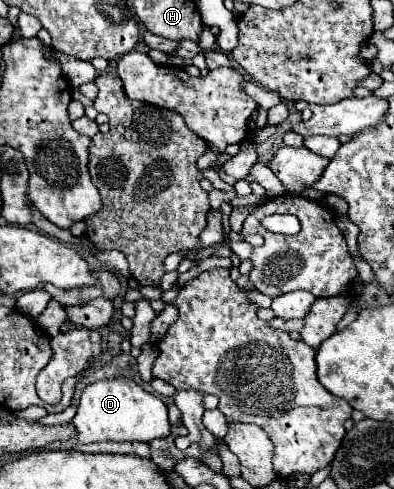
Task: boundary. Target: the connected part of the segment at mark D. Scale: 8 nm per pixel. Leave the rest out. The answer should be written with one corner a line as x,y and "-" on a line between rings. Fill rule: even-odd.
116,376
98,380
84,388
78,404
78,412
72,420
76,426
78,442
150,442
154,438
166,438
170,434
170,422
166,404
158,398
148,394
128,376

